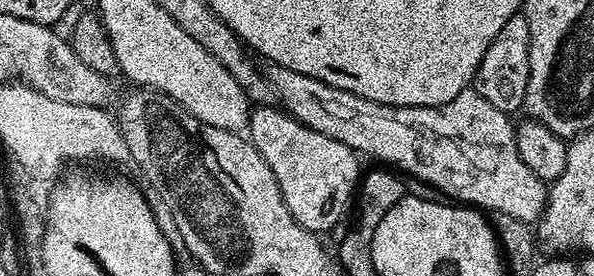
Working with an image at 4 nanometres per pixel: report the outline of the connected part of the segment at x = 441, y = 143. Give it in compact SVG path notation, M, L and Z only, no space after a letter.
M270 64L265 73L274 93L278 95L278 104L301 124L316 130L316 134L328 134L328 138L344 142L344 146L351 148L355 154L371 156L379 165L389 166L407 177L415 176L416 179L439 188L443 192L441 195L451 201L461 202L490 214L509 214L529 225L539 220L542 211L546 209L547 181L532 174L532 170L528 170L528 162L520 158L516 128L513 123L510 125L511 117L496 110L496 106L485 101L473 87L464 89L456 94L456 98L452 98L452 102L444 102L440 106L409 108L372 102L360 94L340 90L328 82L320 82L308 74L282 68L279 64Z

